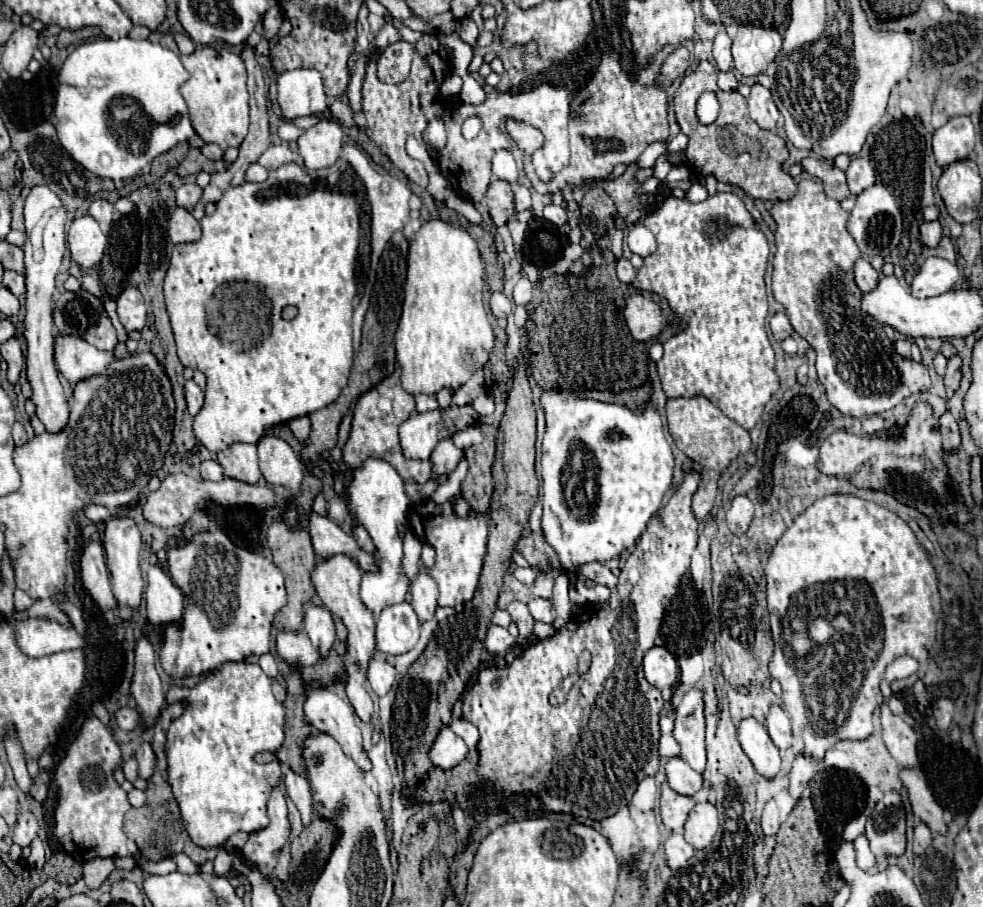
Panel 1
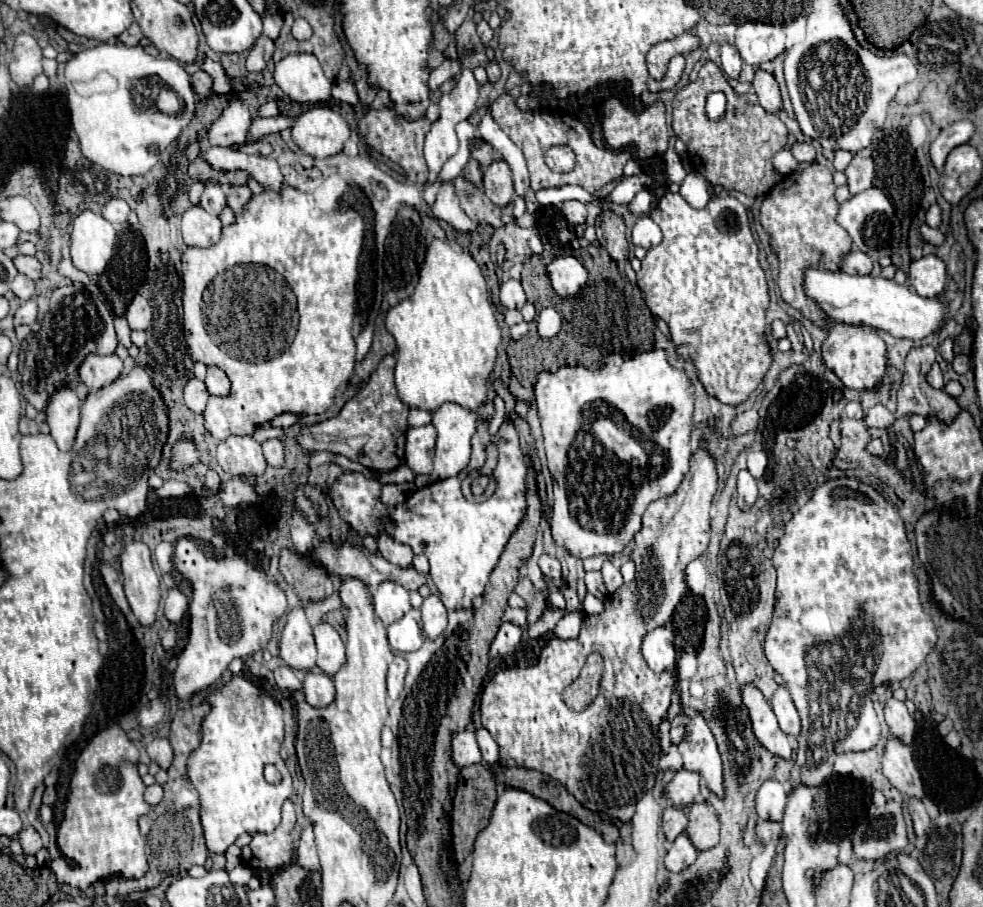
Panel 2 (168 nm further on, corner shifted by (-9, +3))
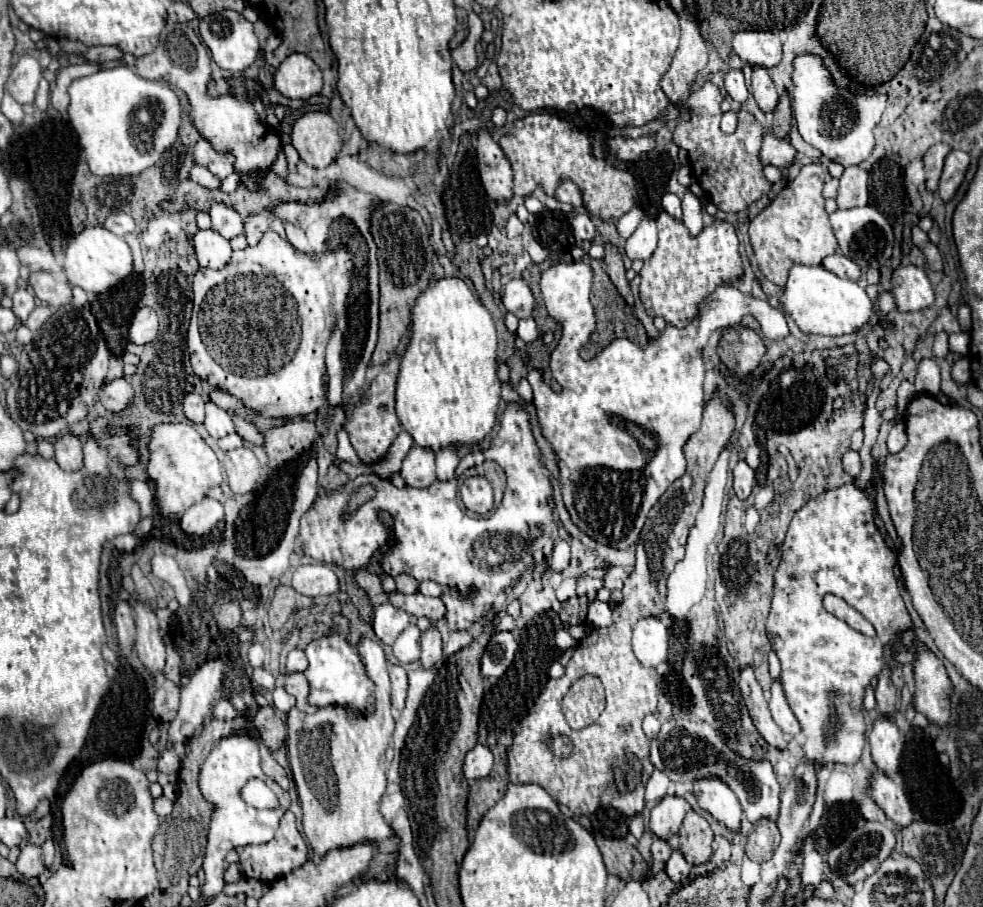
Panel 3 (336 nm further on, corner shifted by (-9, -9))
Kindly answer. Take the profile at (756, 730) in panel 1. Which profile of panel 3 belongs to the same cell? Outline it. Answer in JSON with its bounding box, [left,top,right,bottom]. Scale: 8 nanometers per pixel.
[740,667,786,749]

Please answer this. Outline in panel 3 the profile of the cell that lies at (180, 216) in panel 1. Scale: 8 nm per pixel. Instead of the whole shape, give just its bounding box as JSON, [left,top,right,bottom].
[194,229,232,269]

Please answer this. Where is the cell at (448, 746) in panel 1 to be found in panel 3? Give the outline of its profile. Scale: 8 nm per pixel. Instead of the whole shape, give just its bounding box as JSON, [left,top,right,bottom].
[464,745,494,779]

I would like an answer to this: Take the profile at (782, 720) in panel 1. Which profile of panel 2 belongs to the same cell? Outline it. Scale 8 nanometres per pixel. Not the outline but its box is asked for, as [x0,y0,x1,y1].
[770,687,800,735]

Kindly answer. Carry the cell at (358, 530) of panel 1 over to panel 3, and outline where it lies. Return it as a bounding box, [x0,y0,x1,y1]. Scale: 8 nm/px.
[396,575,418,595]

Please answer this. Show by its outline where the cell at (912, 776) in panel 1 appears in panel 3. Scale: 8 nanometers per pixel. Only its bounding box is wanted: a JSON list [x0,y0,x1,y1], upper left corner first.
[868,715,902,775]

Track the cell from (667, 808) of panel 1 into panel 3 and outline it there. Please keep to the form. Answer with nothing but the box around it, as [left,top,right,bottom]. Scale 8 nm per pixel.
[650,839,672,865]

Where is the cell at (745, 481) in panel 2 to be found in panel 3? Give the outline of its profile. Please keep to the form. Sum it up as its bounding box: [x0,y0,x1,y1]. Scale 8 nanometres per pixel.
[732,459,754,499]

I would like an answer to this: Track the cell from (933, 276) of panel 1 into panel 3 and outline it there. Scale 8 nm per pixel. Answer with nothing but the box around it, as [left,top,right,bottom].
[892,265,934,311]

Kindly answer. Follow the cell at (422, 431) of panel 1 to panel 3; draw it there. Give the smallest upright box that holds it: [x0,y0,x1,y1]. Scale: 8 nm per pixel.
[402,445,436,487]

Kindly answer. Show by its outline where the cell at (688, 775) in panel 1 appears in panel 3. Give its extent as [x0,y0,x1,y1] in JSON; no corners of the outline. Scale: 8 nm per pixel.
[650,797,690,841]

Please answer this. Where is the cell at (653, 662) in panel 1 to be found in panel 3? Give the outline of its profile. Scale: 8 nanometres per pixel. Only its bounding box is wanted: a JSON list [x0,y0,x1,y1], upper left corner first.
[632,617,668,667]

